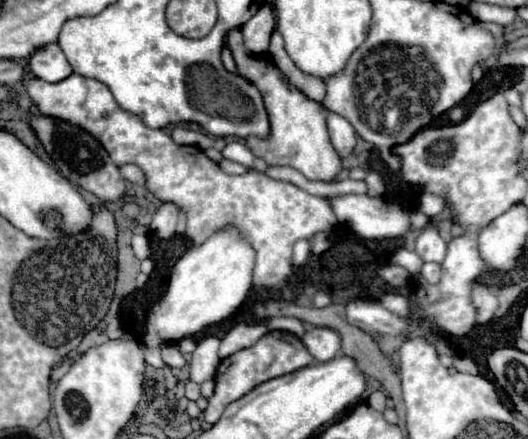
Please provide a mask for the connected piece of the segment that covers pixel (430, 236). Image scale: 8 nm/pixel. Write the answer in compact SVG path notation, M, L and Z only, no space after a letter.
M426 226L418 238L416 238L416 254L424 260L424 262L436 262L440 264L446 256L446 242L442 240L442 236L438 234L438 230L434 226Z

